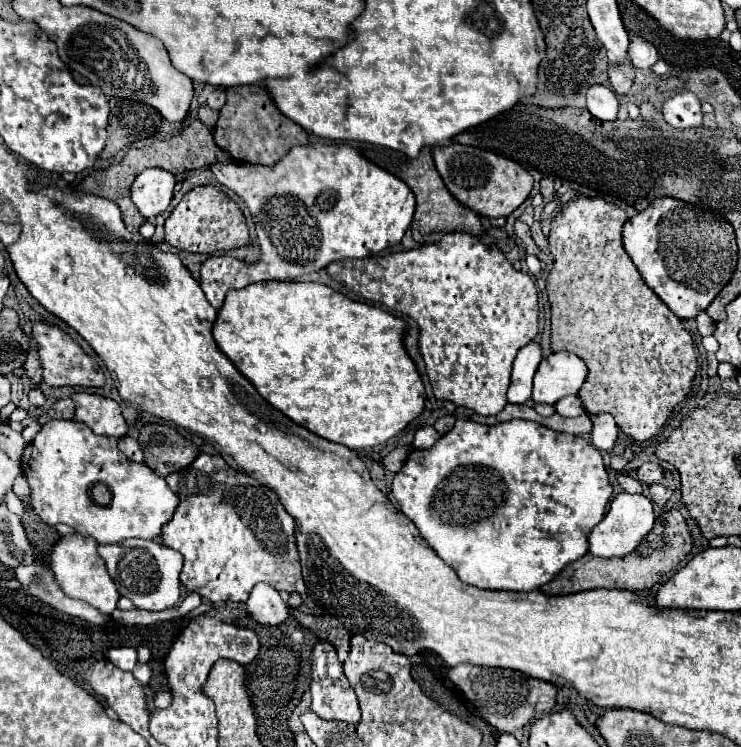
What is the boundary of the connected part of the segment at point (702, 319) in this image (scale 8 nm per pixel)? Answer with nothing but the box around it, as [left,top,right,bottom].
[696,313,716,335]

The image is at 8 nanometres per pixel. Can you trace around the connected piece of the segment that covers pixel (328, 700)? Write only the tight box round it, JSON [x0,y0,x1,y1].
[312,641,360,723]

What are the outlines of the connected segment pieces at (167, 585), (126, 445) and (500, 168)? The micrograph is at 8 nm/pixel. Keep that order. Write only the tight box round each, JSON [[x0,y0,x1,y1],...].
[[98,539,182,611],[118,437,144,463],[432,143,534,217]]

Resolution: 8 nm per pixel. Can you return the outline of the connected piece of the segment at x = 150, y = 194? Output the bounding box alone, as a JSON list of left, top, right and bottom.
[130,169,176,217]

